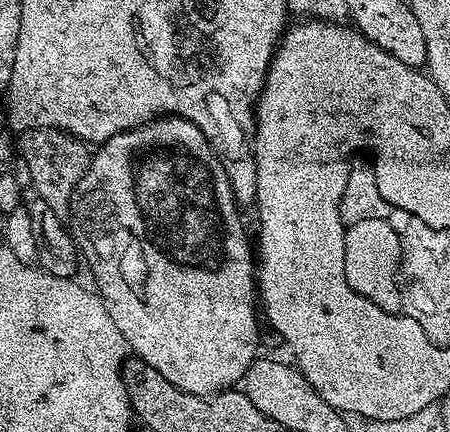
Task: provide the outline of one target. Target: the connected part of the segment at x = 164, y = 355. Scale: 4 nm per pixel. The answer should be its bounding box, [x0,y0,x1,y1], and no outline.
[65,115,261,397]

